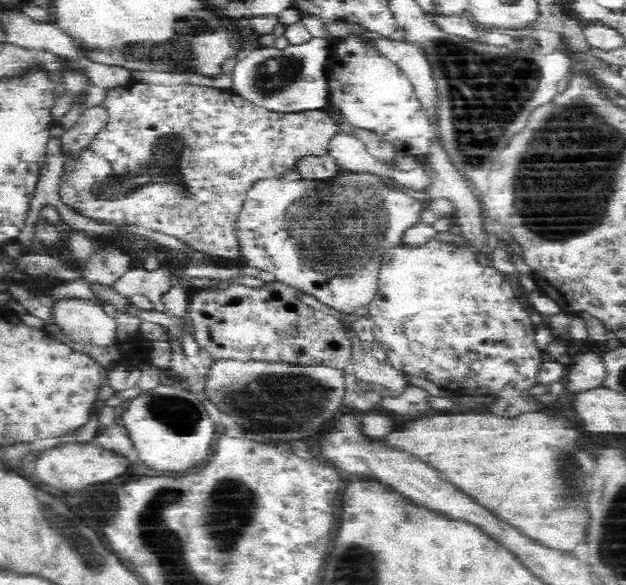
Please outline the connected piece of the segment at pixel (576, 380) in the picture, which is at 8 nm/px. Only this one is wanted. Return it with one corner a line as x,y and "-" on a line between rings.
585,354
579,358
579,362
571,368
571,372
565,379
568,384
569,393
575,394
605,387
610,376
607,363
603,361
603,356
599,354

